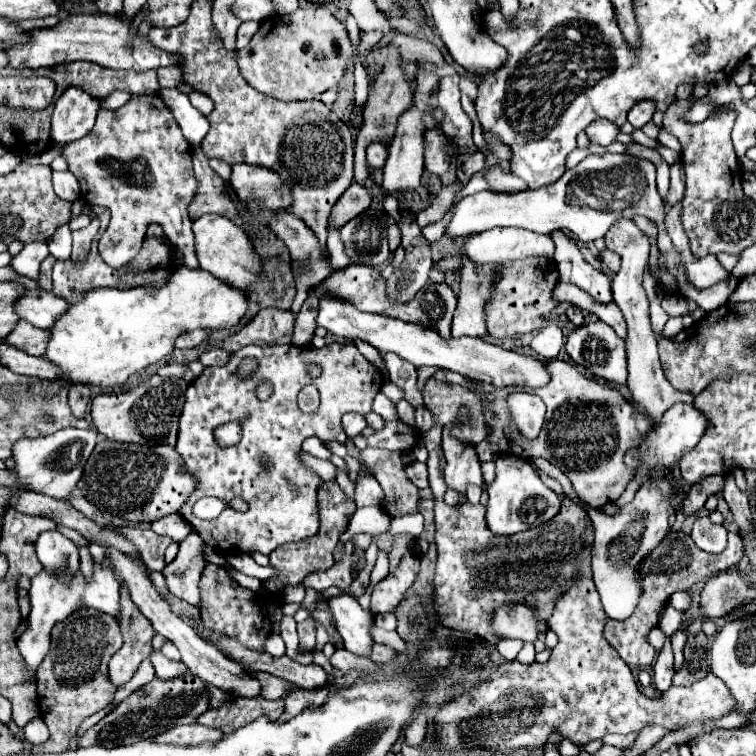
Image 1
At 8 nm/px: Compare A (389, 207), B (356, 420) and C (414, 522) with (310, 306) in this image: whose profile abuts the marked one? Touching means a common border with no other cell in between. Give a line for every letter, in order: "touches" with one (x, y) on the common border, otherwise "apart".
A: apart
B: apart
C: apart

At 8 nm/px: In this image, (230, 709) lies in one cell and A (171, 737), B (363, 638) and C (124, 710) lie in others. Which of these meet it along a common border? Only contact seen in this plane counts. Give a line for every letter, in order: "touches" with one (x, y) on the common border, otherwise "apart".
A: touches (212, 727)
B: apart
C: touches (201, 714)

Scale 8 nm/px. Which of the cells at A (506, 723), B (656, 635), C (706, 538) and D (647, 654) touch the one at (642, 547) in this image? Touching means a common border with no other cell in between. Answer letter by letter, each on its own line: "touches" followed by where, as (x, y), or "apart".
A: touches (599, 598)
B: apart
C: apart
D: touches (639, 581)

